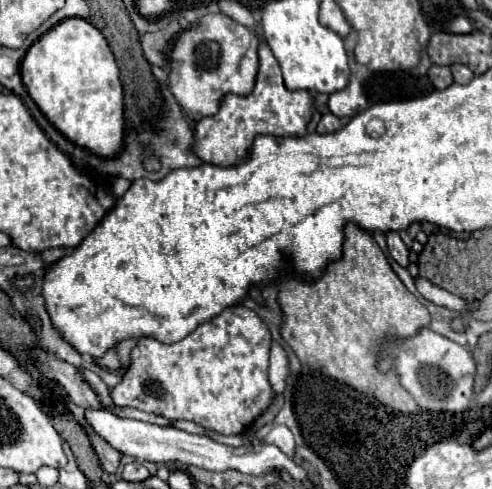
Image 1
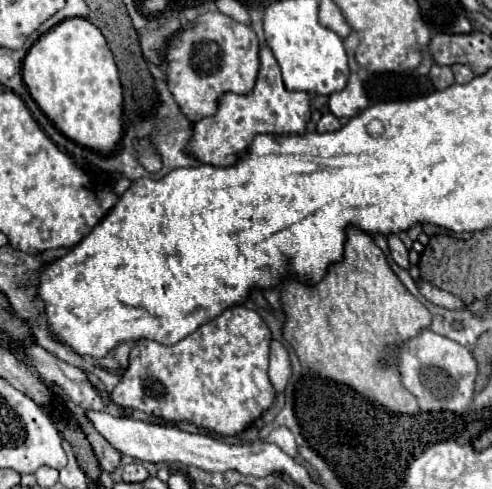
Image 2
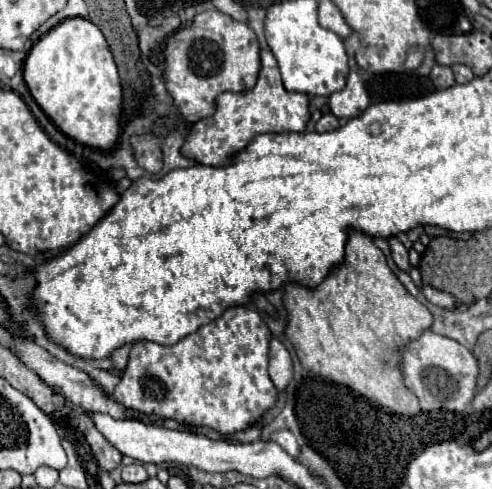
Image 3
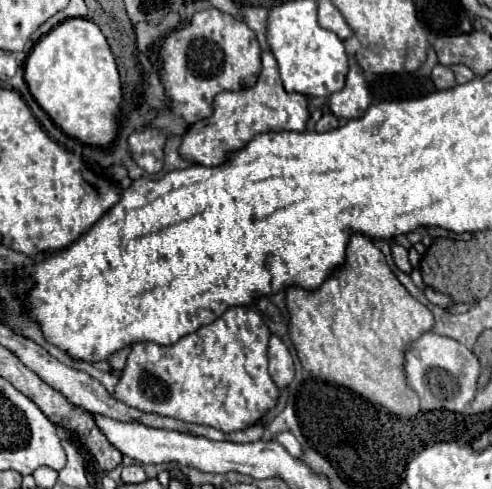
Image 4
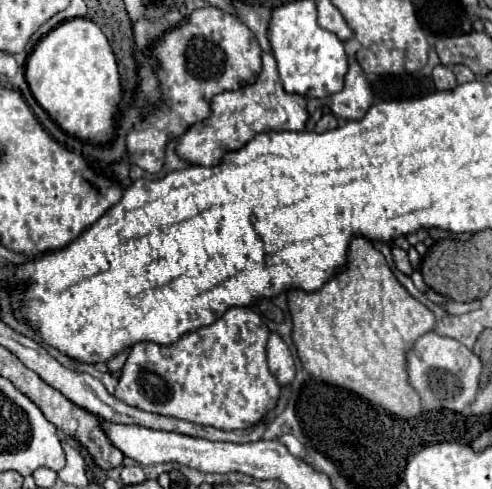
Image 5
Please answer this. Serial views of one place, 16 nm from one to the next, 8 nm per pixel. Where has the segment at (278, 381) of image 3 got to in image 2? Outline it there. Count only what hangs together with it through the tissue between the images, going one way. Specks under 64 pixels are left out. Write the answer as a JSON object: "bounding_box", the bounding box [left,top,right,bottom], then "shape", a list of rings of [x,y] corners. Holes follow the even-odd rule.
{"bounding_box":[268,340,292,392],"shape":[[[272,340],[272,344],[270,344],[270,370],[268,370],[268,374],[270,374],[270,380],[276,388],[276,392],[282,392],[292,376],[290,356],[278,340]]]}

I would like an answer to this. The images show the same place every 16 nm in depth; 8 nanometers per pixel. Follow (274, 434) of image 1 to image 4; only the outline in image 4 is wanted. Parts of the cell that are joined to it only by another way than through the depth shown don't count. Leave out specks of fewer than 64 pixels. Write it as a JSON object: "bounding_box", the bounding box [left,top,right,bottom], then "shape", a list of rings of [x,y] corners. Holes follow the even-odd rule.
{"bounding_box":[276,432,304,458],"shape":[[[280,432],[280,434],[276,436],[276,440],[278,440],[292,456],[296,456],[296,458],[300,458],[300,456],[304,454],[304,448],[302,448],[302,444],[296,440],[294,434],[290,434],[290,432]]]}

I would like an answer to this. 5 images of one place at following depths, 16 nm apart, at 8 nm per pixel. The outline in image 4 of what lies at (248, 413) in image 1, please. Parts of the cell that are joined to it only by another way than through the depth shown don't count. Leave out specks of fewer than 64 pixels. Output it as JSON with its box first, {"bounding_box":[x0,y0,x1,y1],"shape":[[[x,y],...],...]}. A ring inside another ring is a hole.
{"bounding_box":[114,306,280,432],"shape":[[[234,306],[234,308],[228,308],[212,324],[182,336],[172,346],[160,346],[156,342],[136,342],[122,370],[114,398],[142,412],[154,412],[160,416],[178,418],[192,424],[212,426],[222,432],[250,428],[252,424],[260,422],[260,418],[270,408],[276,406],[276,400],[280,394],[276,382],[268,374],[268,358],[266,358],[268,338],[270,338],[270,330],[262,322],[258,312],[254,312],[248,306],[246,308]]]}

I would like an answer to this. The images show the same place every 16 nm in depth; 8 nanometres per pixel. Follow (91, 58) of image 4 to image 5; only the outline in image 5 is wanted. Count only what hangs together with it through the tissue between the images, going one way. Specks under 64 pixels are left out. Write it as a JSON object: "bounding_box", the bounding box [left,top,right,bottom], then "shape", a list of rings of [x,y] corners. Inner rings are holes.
{"bounding_box":[26,18,120,144],"shape":[[[72,18],[46,34],[26,60],[26,80],[40,106],[72,136],[106,144],[114,136],[114,114],[120,102],[120,74],[108,38],[98,24]]]}

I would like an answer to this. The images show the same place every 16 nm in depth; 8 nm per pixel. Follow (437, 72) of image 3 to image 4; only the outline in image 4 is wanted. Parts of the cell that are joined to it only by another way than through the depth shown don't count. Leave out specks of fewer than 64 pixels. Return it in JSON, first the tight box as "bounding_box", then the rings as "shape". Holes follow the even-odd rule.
{"bounding_box":[432,64,456,90],"shape":[[[442,64],[434,66],[434,70],[432,70],[432,80],[434,80],[434,86],[436,86],[438,90],[448,90],[448,88],[454,88],[454,86],[456,86],[456,80],[454,80],[452,70],[450,70],[448,66],[442,66]]]}

